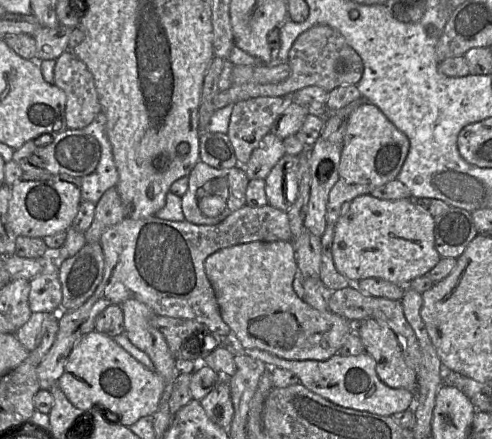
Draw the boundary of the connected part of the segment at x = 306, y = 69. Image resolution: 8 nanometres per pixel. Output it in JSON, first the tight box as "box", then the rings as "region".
{"box":[199,24,364,134],"region":[[[324,24],[313,26],[296,38],[289,51],[288,61],[291,72],[289,77],[282,82],[231,84],[228,90],[221,92],[218,87],[218,80],[222,72],[224,60],[214,56],[203,80],[199,106],[199,134],[201,131],[208,130],[208,124],[213,113],[229,104],[259,96],[282,97],[287,94],[293,94],[298,89],[307,86],[319,86],[325,91],[330,92],[341,85],[357,85],[364,71],[360,55],[348,44],[344,36],[337,29]]]}

